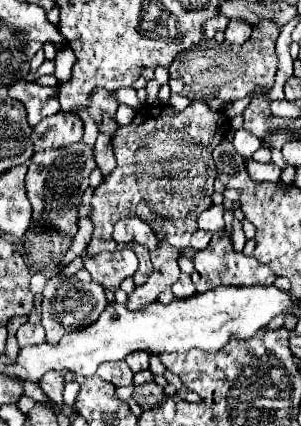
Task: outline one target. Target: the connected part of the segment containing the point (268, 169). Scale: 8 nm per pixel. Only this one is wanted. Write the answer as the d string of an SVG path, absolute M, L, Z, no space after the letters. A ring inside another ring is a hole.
M249 161L247 165L247 173L255 183L277 183L281 169L275 163L257 163L257 161Z

